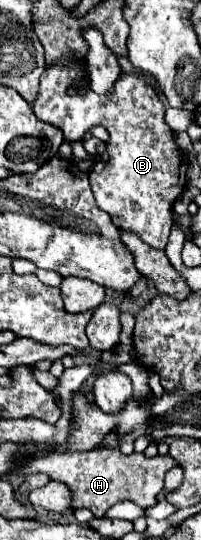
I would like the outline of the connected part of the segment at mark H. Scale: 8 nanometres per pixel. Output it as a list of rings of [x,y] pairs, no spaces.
[[[100,447],[94,451],[84,453],[62,453],[62,455],[46,455],[40,459],[30,459],[20,467],[20,473],[46,473],[54,481],[60,481],[68,485],[72,491],[72,505],[74,507],[86,507],[94,513],[94,517],[106,517],[108,509],[118,501],[132,501],[140,505],[142,509],[156,505],[156,495],[164,487],[164,475],[168,469],[176,467],[176,459],[170,455],[156,455],[146,459],[144,453],[132,453],[122,455],[118,449]]]

